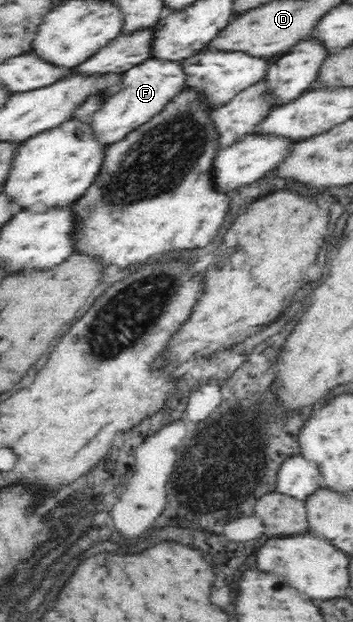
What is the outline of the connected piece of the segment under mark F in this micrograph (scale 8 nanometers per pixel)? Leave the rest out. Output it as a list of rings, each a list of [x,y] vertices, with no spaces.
[[[149,57],[143,62],[129,67],[117,94],[109,97],[91,117],[92,128],[99,141],[109,143],[121,140],[125,134],[137,130],[141,123],[153,118],[181,89],[186,87],[187,73],[184,63],[178,59]]]

